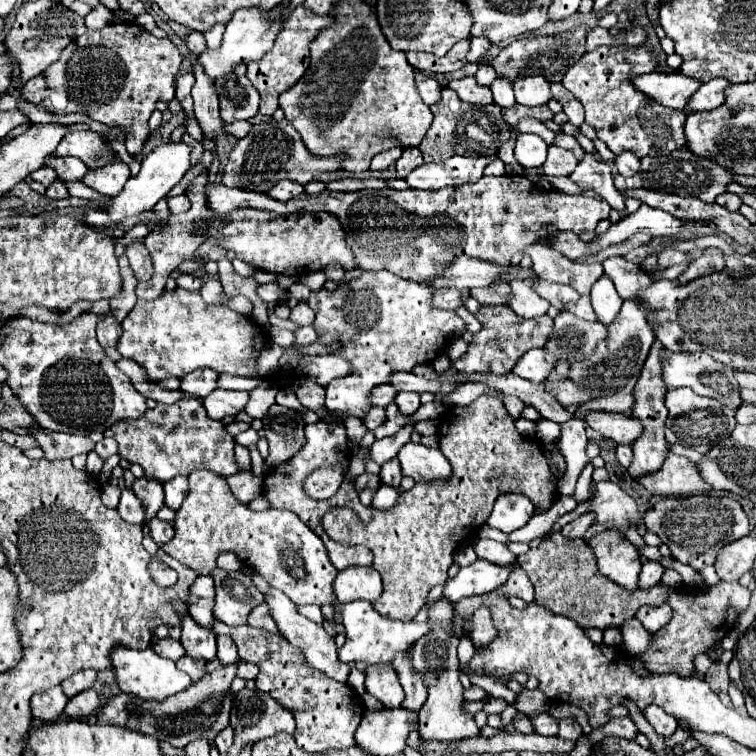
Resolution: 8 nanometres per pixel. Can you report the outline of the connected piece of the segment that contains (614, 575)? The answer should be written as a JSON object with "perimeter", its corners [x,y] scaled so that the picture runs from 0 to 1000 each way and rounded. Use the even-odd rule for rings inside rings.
{"perimeter":[[[798,704],[784,709],[779,722],[790,735],[790,749],[798,762],[803,762],[832,783],[840,783],[845,778],[843,765],[848,759],[851,746],[845,730],[832,714],[821,712],[813,704]]]}

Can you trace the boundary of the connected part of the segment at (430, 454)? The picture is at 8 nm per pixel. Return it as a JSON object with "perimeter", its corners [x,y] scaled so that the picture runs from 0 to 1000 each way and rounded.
{"perimeter":[[[538,585],[530,590],[525,608],[533,630],[544,630],[549,638],[567,638],[578,632],[594,632],[597,616],[581,593],[565,593],[560,587]]]}

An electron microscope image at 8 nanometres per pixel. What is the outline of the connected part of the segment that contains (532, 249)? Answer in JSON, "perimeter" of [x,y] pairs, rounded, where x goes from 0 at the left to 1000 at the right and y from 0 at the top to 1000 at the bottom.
{"perimeter":[[[713,320],[700,323],[689,336],[702,339],[713,368],[753,376],[766,389],[779,389],[782,378],[798,365],[795,349],[761,349],[742,339],[737,331],[724,328]]]}

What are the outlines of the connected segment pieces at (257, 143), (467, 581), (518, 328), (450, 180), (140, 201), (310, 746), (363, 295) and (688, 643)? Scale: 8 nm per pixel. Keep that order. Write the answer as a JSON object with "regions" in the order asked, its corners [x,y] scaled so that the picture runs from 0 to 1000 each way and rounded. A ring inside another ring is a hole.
{"regions":[[[[358,159],[358,161],[337,164],[335,172],[313,188],[292,235],[300,249],[340,251],[353,257],[358,246],[372,238],[390,238],[396,243],[406,243],[427,228],[448,225],[454,217],[456,209],[451,209],[451,204],[440,204],[435,209],[419,209],[417,204],[409,204],[406,193],[401,193],[398,180],[393,177],[393,172],[385,167],[382,159],[372,159],[372,161]]],[[[628,741],[626,746],[610,751],[604,762],[591,765],[586,788],[597,799],[604,799],[610,791],[644,786],[671,767],[673,754],[673,749],[657,749],[642,741]]],[[[636,405],[631,423],[639,434],[628,442],[615,471],[597,484],[607,492],[636,492],[636,495],[673,495],[681,479],[702,460],[721,458],[731,439],[731,423],[721,415],[713,421],[687,421],[673,405]]],[[[599,206],[581,217],[560,217],[538,233],[538,243],[554,251],[581,251],[586,246],[631,241],[639,233],[639,222],[649,212],[652,209]]],[[[221,188],[208,190],[197,204],[187,212],[187,228],[168,238],[160,257],[152,259],[149,270],[142,275],[149,294],[163,294],[168,286],[187,283],[189,278],[200,278],[221,254],[245,233],[245,228],[253,222],[253,190],[247,188]]],[[[284,823],[282,833],[287,839],[300,839],[311,847],[316,857],[316,870],[335,876],[343,881],[340,913],[356,918],[372,934],[385,939],[390,947],[390,979],[406,995],[433,995],[433,992],[456,992],[470,987],[467,971],[480,950],[483,937],[478,934],[478,921],[459,905],[443,902],[440,897],[425,892],[406,881],[403,868],[393,854],[388,854],[380,844],[372,844],[369,836],[358,839],[345,831],[332,828],[300,828]]],[[[512,357],[501,360],[480,360],[475,368],[467,368],[459,378],[446,381],[443,386],[422,384],[414,386],[406,402],[417,410],[417,426],[414,434],[422,439],[422,452],[425,455],[438,455],[448,452],[451,455],[451,468],[467,481],[467,492],[456,500],[440,503],[430,516],[430,537],[438,548],[456,548],[456,550],[470,550],[475,556],[483,553],[483,548],[491,540],[488,521],[496,511],[504,511],[515,505],[515,497],[520,492],[544,492],[546,484],[552,481],[570,481],[578,471],[583,471],[602,444],[615,442],[615,426],[602,415],[591,410],[578,410],[573,407],[573,386],[565,376],[554,373],[541,373],[533,368],[525,368],[522,362]]],[[[951,770],[933,786],[914,778],[888,778],[882,799],[890,804],[890,817],[874,836],[864,839],[861,860],[848,868],[848,876],[861,890],[917,894],[917,870],[954,849],[967,828],[972,828],[978,812],[991,802],[991,791],[993,783],[978,770]]]]}

